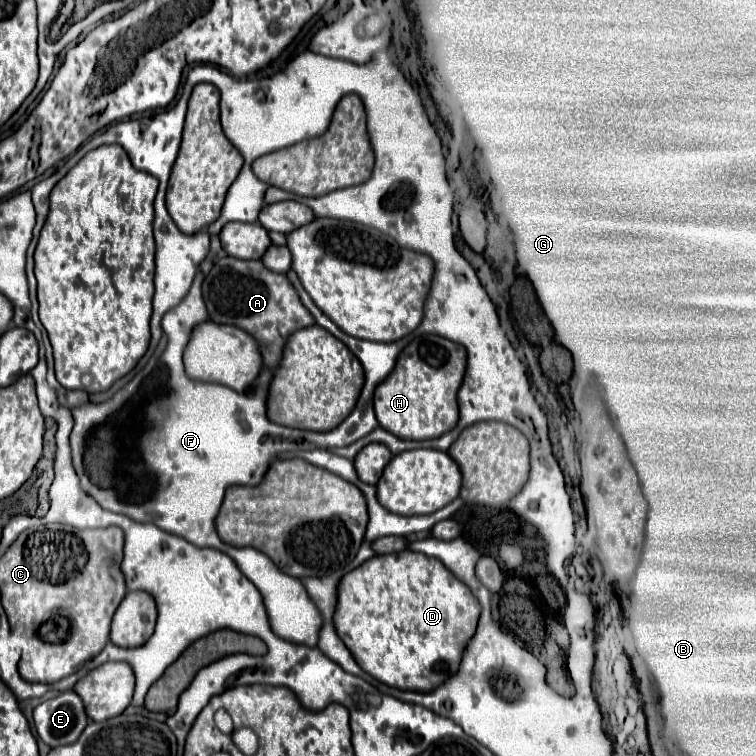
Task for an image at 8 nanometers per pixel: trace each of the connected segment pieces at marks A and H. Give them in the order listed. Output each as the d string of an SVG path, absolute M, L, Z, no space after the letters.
M224 257L206 275L202 291L208 317L216 323L234 323L236 327L256 335L262 355L282 355L282 349L294 331L316 323L310 311L302 305L288 277L270 271L262 261Z
M414 337L400 353L394 371L374 391L380 427L400 439L434 439L458 423L458 389L466 371L466 349L446 337Z

